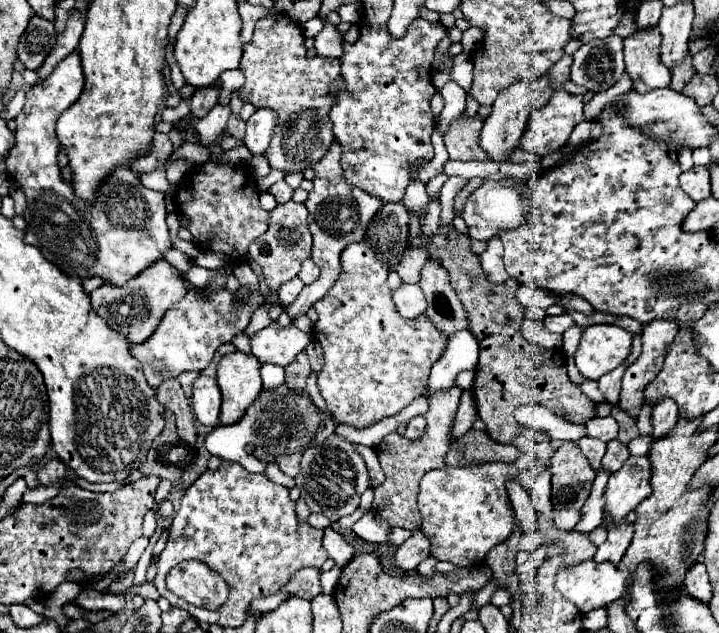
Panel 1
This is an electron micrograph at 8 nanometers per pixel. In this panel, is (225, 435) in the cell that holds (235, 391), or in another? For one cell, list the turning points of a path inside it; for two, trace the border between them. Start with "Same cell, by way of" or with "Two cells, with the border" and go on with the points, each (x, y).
Two cells, with the border (219, 425), (229, 426), (235, 424), (237, 421), (240, 421), (245, 416), (245, 413), (252, 407), (252, 404), (254, 404), (254, 402), (256, 401)

